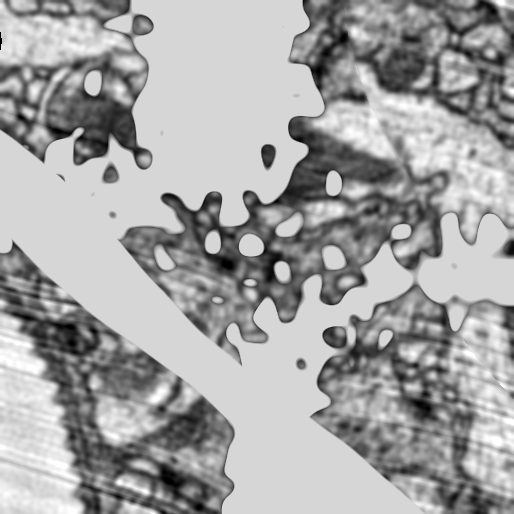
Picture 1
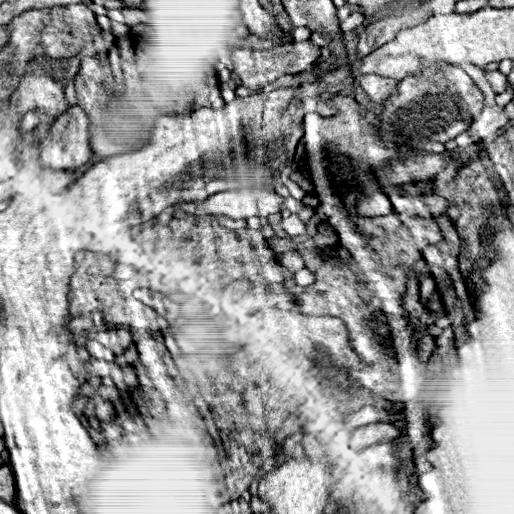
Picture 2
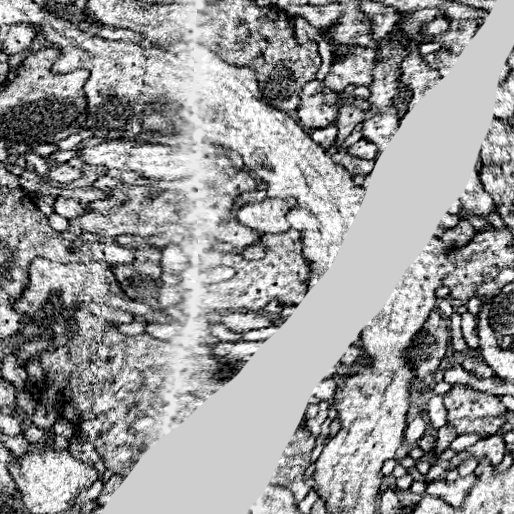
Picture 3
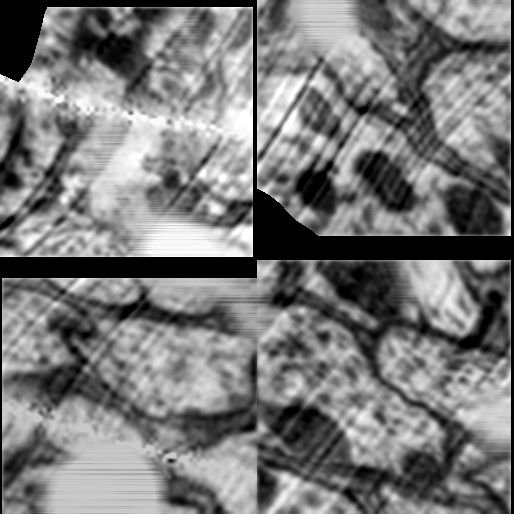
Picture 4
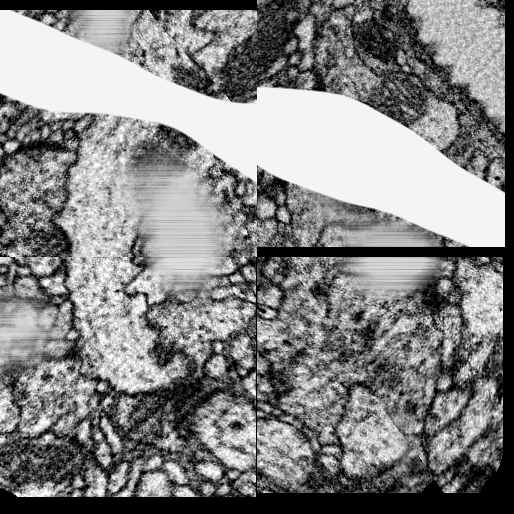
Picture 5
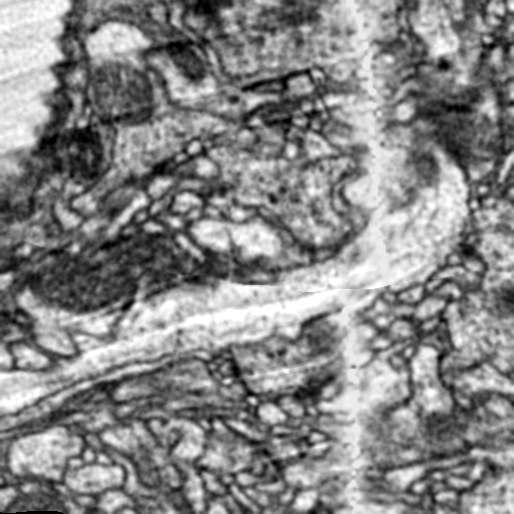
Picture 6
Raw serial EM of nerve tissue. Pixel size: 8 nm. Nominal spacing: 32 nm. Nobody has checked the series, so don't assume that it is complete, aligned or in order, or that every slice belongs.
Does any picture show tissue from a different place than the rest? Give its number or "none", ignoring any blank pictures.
4

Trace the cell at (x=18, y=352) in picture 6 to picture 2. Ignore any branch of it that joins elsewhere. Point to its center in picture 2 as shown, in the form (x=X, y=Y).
(x=380, y=88)

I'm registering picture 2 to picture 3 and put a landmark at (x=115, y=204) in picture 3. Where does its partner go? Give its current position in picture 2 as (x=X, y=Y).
(x=258, y=250)

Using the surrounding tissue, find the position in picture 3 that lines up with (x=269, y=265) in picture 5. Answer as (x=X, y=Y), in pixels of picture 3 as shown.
(x=137, y=305)

